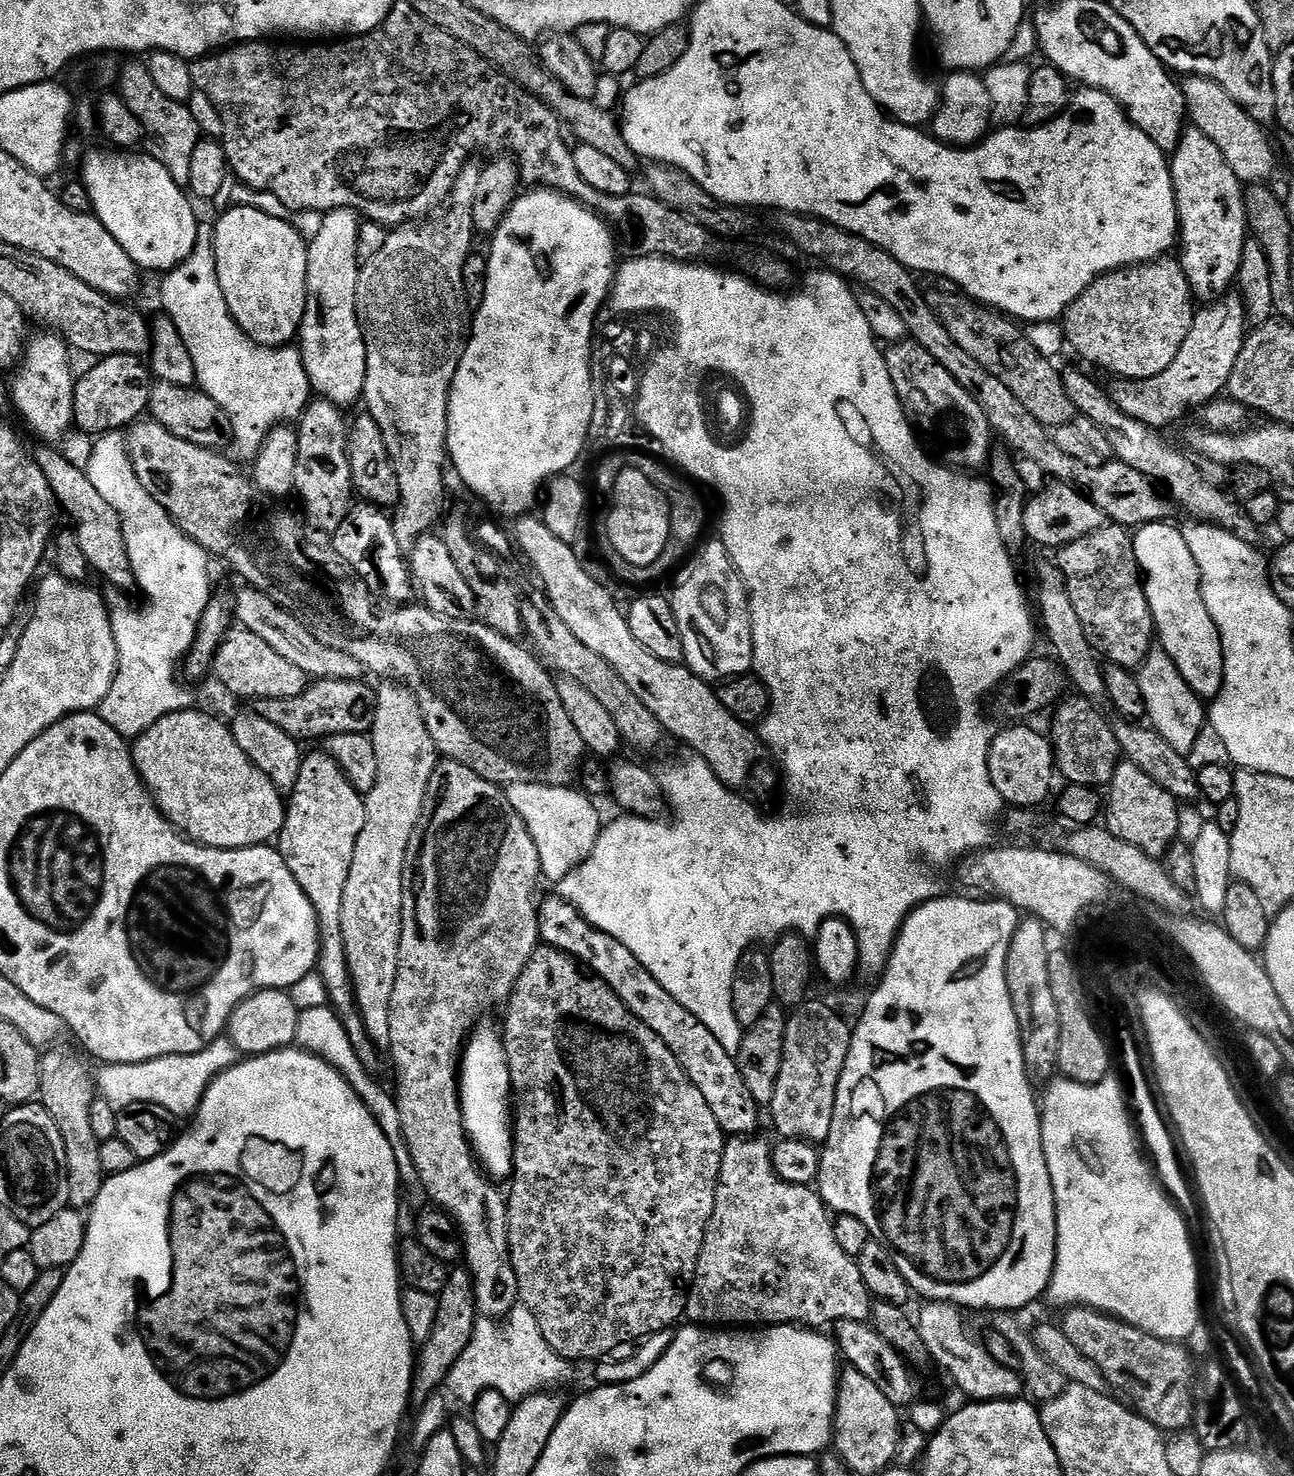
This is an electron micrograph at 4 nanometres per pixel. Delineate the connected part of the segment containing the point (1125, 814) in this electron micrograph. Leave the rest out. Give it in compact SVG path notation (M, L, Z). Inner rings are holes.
M1122 762L1117 766L1116 773L1107 792L1106 812L1108 808L1108 821L1106 821L1106 827L1108 831L1113 832L1118 838L1130 842L1130 846L1136 846L1138 850L1142 850L1148 856L1163 857L1168 848L1178 840L1180 834L1178 801L1168 792L1159 788L1146 774L1142 774L1142 770L1138 770L1138 766L1127 762Z

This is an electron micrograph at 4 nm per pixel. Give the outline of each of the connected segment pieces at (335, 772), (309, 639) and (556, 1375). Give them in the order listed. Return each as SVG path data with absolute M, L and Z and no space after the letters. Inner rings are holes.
M317 750L317 752L307 753L302 762L302 770L298 770L298 782L292 787L286 800L284 825L278 837L278 851L282 854L290 874L294 874L298 886L302 886L320 923L318 971L322 982L326 982L328 1004L336 1011L342 1026L346 1028L346 1034L350 1036L350 1042L354 1044L358 1062L369 1070L376 1070L375 1068L380 1064L381 1053L373 1044L372 1039L368 1037L360 1011L356 1009L356 995L352 989L350 968L346 962L346 948L342 938L342 894L346 890L346 878L350 878L350 862L354 862L354 846L358 842L358 834L362 834L362 826L366 826L364 801L365 797L356 792L354 786L350 786L344 771L334 762L334 758L328 756L327 752Z
M244 586L241 589L237 592L234 602L232 601L232 613L235 621L241 627L250 630L252 634L257 634L258 638L273 647L282 658L287 659L298 670L306 673L309 679L354 681L363 677L365 668L357 659L350 658L348 654L340 650L323 646L322 642L318 642L293 615L282 610L274 604L272 599L255 588Z
M517 1303L511 1314L501 1322L487 1318L477 1319L474 1326L474 1334L470 1338L470 1346L462 1350L462 1358L454 1362L454 1370L450 1370L446 1381L447 1391L452 1391L452 1396L456 1400L461 1400L464 1406L471 1406L486 1389L498 1390L502 1398L513 1402L525 1400L527 1396L534 1396L541 1390L552 1390L555 1384L564 1384L572 1376L573 1365L564 1357L559 1356L542 1338L542 1330L538 1330L538 1318L530 1314L526 1305Z

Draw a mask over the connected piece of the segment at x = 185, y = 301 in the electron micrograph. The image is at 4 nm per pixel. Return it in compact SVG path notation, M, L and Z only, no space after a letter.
M201 223L194 250L190 250L190 258L186 258L186 262L182 262L177 268L171 268L161 279L164 280L160 284L160 300L164 303L162 312L174 322L174 326L178 326L178 334L186 350L190 350L190 358L194 358L196 384L200 391L214 398L214 402L218 402L218 406L226 410L226 418L230 418L231 451L236 451L241 456L241 461L252 462L260 453L260 447L266 442L266 438L277 426L295 421L303 413L310 403L313 390L306 378L299 347L263 348L261 344L255 344L234 322L222 294L222 284L218 282L218 266L212 245L213 231L211 223Z

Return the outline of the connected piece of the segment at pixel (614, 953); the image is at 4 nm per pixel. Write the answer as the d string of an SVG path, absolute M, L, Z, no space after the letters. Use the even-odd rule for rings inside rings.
M553 894L549 900L539 901L538 911L541 941L549 948L565 952L597 980L606 982L606 986L618 994L626 1010L646 1022L646 1026L650 1026L650 1030L654 1030L654 1034L666 1042L670 1054L678 1058L690 1082L698 1086L702 1098L706 1098L722 1131L729 1137L753 1135L759 1129L756 1127L760 1124L762 1108L754 1102L754 1098L750 1098L750 1090L746 1090L746 1082L742 1082L740 1066L735 1055L731 1051L728 1053L727 1043L714 1038L714 1034L710 1034L710 1030L706 1030L706 1026L702 1026L702 1022L698 1022L698 1018L694 1018L694 1014L690 1014L690 1010L686 1010L678 998L670 998L670 994L658 986L654 974L650 974L650 970L646 970L646 966L642 966L642 962L638 962L638 958L634 958L634 954L630 954L622 942L595 928L567 900Z

